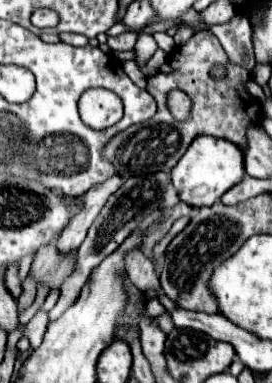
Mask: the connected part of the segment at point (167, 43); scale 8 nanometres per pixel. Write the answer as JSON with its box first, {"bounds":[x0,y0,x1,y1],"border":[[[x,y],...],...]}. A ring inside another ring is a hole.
{"bounds":[153,31,175,53],"border":[[[157,31],[157,33],[153,33],[153,37],[155,37],[155,41],[157,41],[157,45],[165,51],[165,53],[171,53],[173,51],[173,47],[175,47],[175,43],[173,43],[173,37],[169,37],[167,33],[163,33],[163,31]]]}

